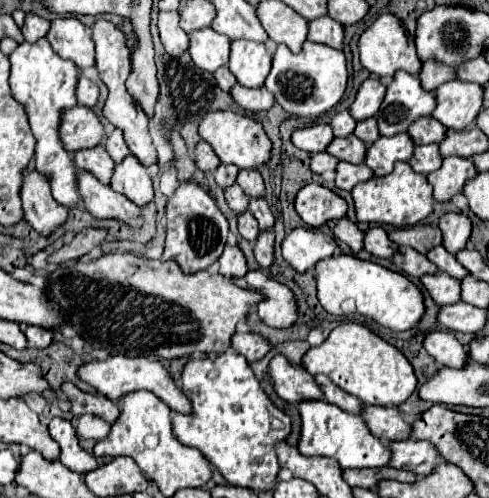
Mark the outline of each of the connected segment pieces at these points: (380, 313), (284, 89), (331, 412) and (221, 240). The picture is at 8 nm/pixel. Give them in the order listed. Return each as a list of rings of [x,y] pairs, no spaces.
[[[338,254],[324,258],[314,268],[316,284],[318,284],[318,300],[322,308],[330,314],[362,314],[378,324],[402,332],[418,324],[420,316],[424,314],[422,292],[416,284],[412,284],[406,276],[392,272],[376,262],[360,260],[352,254]]]
[[[304,42],[298,54],[292,54],[286,46],[278,44],[272,60],[272,70],[264,82],[264,86],[274,94],[276,102],[294,116],[320,116],[334,108],[348,82],[346,58],[340,50],[330,48],[326,44]]]
[[[306,400],[298,408],[302,416],[302,438],[298,450],[302,456],[330,456],[336,458],[342,468],[384,468],[390,464],[390,448],[382,444],[380,438],[372,436],[360,416],[348,414],[324,400]]]
[[[184,182],[166,206],[166,248],[162,260],[174,260],[184,274],[194,274],[210,268],[222,254],[228,238],[228,222],[214,198],[196,182]]]

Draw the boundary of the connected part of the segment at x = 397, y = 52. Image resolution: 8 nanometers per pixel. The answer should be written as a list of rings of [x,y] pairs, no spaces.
[[[386,12],[380,14],[358,38],[358,52],[360,52],[360,64],[380,76],[382,80],[390,80],[394,76],[396,70],[406,70],[408,74],[418,74],[418,70],[422,68],[420,58],[416,56],[416,46],[406,30],[406,26],[402,26],[400,18],[396,18],[394,14]]]

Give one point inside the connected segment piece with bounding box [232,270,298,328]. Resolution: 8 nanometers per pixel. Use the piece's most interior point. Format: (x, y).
(280, 310)

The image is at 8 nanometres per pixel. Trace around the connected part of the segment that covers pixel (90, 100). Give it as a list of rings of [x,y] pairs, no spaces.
[[[80,78],[78,86],[76,86],[76,96],[78,96],[78,104],[86,106],[86,108],[94,108],[96,102],[98,102],[98,86],[94,82],[90,82],[88,78]]]

